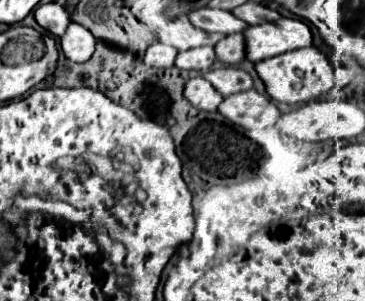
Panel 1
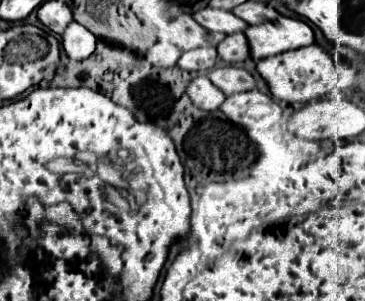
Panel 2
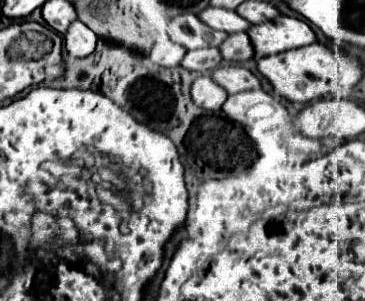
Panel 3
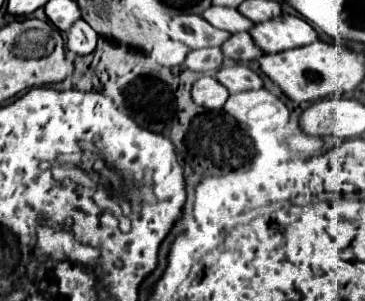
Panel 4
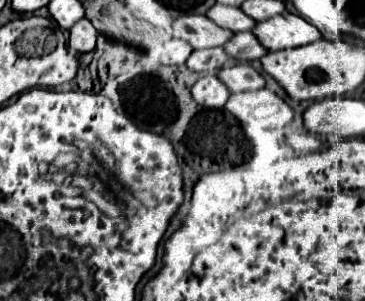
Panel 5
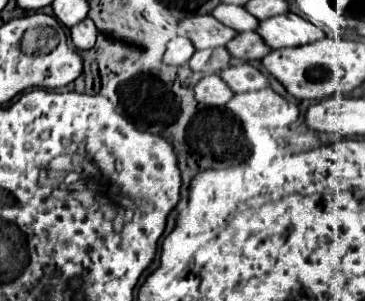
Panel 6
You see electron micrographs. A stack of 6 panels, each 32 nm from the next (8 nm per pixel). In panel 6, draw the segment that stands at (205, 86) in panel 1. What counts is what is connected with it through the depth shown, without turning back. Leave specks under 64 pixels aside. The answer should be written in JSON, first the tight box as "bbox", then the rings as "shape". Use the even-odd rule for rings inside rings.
{"bbox":[194,76,234,108],"shape":[[[204,76],[196,86],[194,86],[194,96],[200,104],[212,106],[212,108],[222,108],[226,102],[234,96],[232,90],[220,80],[220,76]]]}

